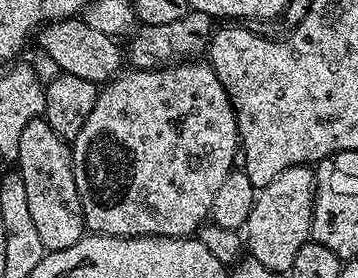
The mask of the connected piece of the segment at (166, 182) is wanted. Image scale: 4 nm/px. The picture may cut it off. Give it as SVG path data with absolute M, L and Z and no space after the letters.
M175 62L170 66L153 69L136 68L120 71L119 75L107 81L99 89L99 97L93 106L85 126L70 141L73 178L77 182L77 194L83 207L83 223L88 233L96 236L186 236L194 237L204 222L210 217L213 197L221 190L221 182L236 167L237 153L240 151L239 131L235 121L235 108L227 96L225 86L211 69L210 63Z

